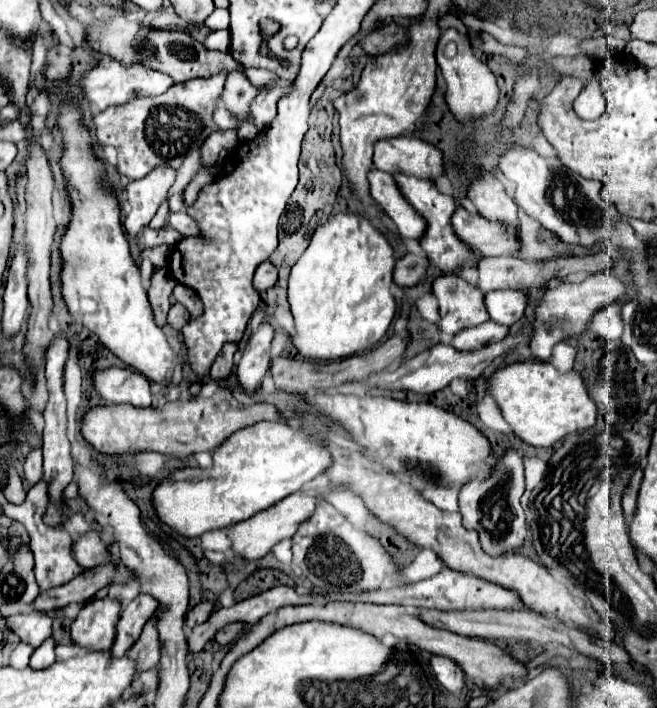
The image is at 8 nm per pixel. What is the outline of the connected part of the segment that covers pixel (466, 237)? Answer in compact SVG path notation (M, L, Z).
M462 206L456 208L452 216L454 234L470 246L478 256L516 256L520 252L520 244L514 234L506 232L500 224L486 222L480 214L472 216Z

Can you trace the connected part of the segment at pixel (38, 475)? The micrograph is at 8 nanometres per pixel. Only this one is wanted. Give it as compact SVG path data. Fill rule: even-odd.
M32 450L26 458L26 464L24 464L24 476L30 484L36 484L42 480L42 450Z

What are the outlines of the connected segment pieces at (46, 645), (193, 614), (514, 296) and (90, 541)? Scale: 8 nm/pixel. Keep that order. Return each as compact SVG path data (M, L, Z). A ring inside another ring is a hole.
M52 636L46 638L46 640L42 642L42 646L38 646L38 648L34 650L34 654L32 654L32 658L30 658L30 668L42 670L42 668L54 664L54 662L56 662L56 658L54 658L54 646L56 646L54 638L52 638Z
M208 600L200 602L186 614L186 626L192 630L194 626L206 622L210 618L210 614L212 614L212 602L208 602Z
M494 290L484 296L486 310L490 314L490 320L512 326L516 320L522 318L526 296L518 290Z
M86 532L82 536L78 536L72 544L72 556L74 560L86 570L86 568L94 568L102 562L106 562L110 558L108 554L108 546L104 544L104 540L100 538L98 532Z

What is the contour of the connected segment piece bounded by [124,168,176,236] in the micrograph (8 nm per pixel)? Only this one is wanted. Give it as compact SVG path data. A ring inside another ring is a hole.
M154 168L148 176L134 180L126 186L126 198L130 212L124 220L124 228L130 236L136 236L154 218L158 204L166 200L166 192L172 186L176 172L172 168Z

